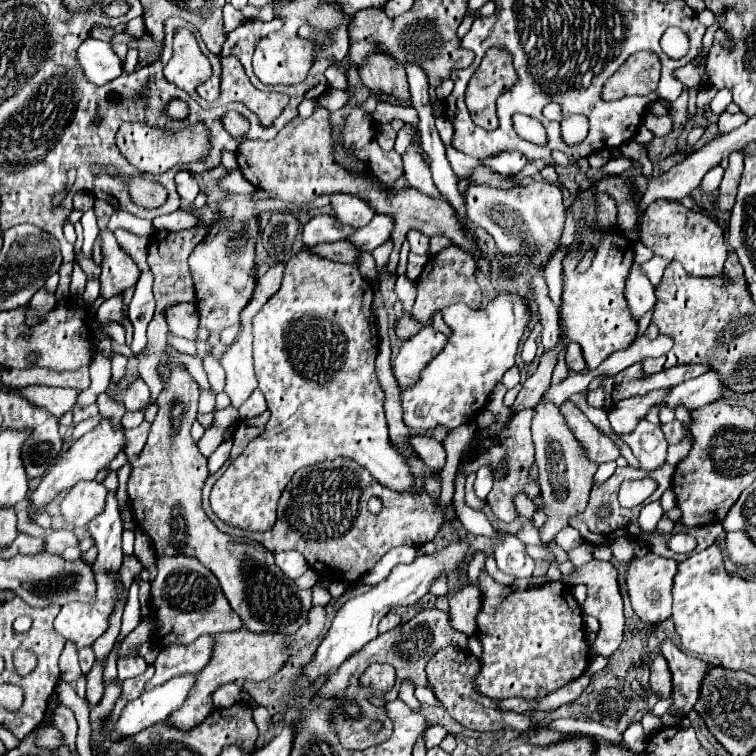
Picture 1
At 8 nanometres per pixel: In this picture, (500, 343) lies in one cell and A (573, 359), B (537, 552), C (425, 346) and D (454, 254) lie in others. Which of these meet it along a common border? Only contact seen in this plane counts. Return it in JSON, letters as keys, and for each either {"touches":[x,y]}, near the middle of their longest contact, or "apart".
{"A":"apart","B":"apart","C":{"touches":[426,365]},"D":{"touches":[463,303]}}

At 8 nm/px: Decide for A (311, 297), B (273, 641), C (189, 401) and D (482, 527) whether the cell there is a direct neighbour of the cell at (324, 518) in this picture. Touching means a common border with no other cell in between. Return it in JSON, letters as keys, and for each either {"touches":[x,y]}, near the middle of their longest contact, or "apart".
{"A":{"touches":[277,500]},"B":"apart","C":{"touches":[224,531]},"D":{"touches":[455,512]}}

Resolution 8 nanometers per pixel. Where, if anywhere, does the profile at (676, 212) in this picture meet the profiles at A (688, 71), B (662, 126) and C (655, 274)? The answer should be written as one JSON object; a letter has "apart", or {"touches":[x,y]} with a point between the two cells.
{"A":"apart","B":"apart","C":{"touches":[662,257]}}

